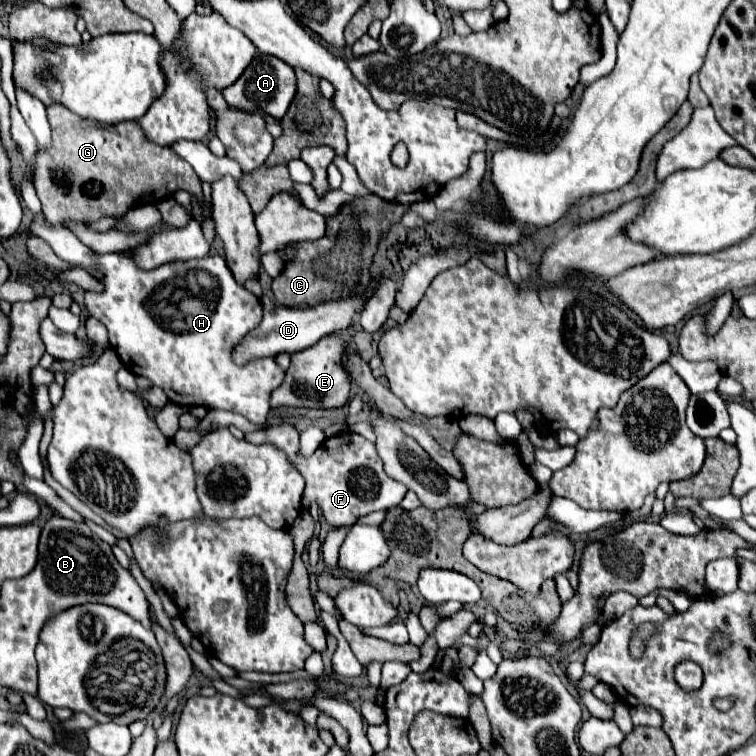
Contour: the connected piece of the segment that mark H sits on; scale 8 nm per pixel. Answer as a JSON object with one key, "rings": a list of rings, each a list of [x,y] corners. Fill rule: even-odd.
{"rings":[[[43,214],[35,216],[31,230],[35,236],[51,244],[53,252],[57,256],[63,256],[65,262],[79,264],[89,272],[101,274],[97,280],[103,284],[103,292],[85,292],[85,308],[91,310],[91,316],[105,324],[105,328],[109,330],[109,344],[119,354],[121,362],[129,372],[149,378],[155,386],[165,390],[171,402],[185,406],[201,404],[205,408],[223,408],[259,424],[267,420],[267,412],[271,408],[271,392],[283,382],[285,372],[275,364],[273,358],[261,358],[257,362],[249,362],[247,366],[233,364],[233,346],[261,322],[263,312],[259,298],[249,290],[237,286],[231,270],[219,254],[205,256],[201,260],[167,262],[157,270],[145,272],[139,270],[133,262],[129,262],[127,254],[93,252],[93,248],[85,246],[71,230],[65,230],[63,226],[51,226]],[[207,276],[215,280],[215,290],[191,290],[191,284],[203,282]]]}

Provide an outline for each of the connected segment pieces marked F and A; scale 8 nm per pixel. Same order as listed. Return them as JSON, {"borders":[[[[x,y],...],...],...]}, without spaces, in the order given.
{"borders":[[[[283,422],[277,426],[269,426],[267,430],[259,432],[247,432],[245,440],[251,444],[273,444],[275,448],[283,450],[291,464],[303,474],[305,478],[305,490],[303,490],[303,506],[305,510],[311,508],[315,502],[325,516],[325,520],[339,528],[339,526],[351,526],[359,516],[365,516],[373,510],[389,510],[393,506],[399,506],[403,500],[407,488],[389,478],[383,470],[383,460],[379,458],[375,444],[365,440],[363,436],[355,432],[343,432],[339,436],[327,438],[311,456],[301,456],[299,452],[299,432]]],[[[257,54],[251,64],[245,68],[245,72],[241,74],[241,78],[231,84],[229,88],[223,90],[223,98],[231,108],[237,110],[245,110],[245,112],[253,112],[253,110],[263,110],[269,116],[281,120],[293,100],[297,92],[297,78],[295,78],[295,70],[285,64],[281,58],[271,56],[271,54]]]]}

